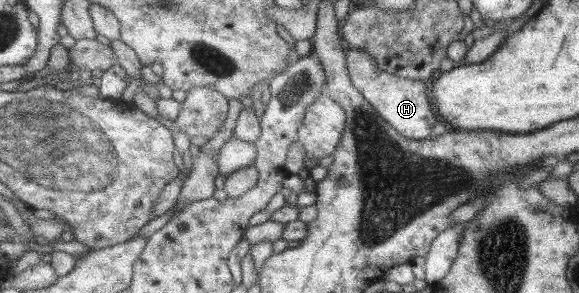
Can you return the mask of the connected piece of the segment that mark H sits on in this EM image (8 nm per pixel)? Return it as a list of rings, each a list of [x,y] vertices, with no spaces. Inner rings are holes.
[[[346,46],[346,56],[348,72],[354,86],[386,122],[405,138],[412,140],[430,138],[432,127],[439,119],[435,107],[426,94],[425,80],[410,80],[388,74],[378,68],[375,60],[367,52],[351,46]]]

